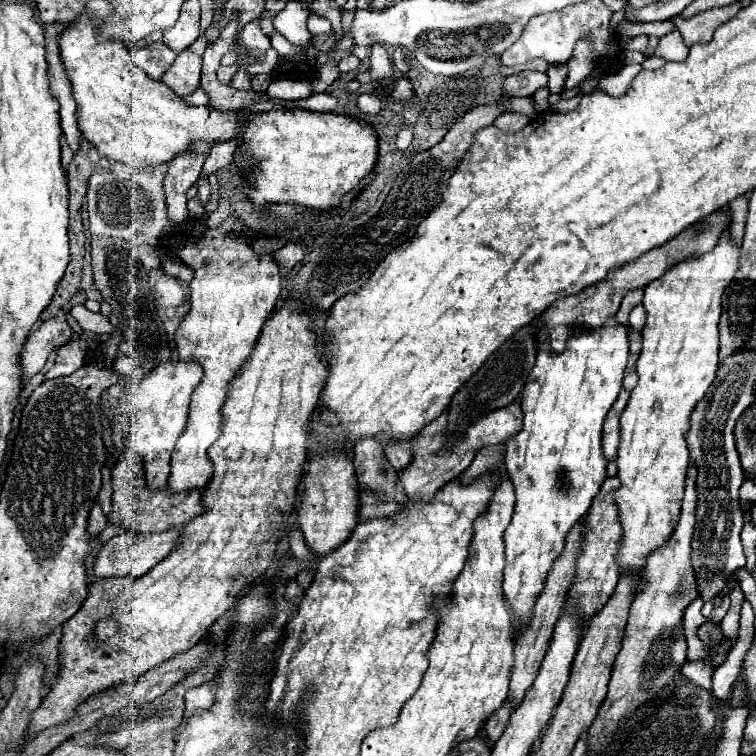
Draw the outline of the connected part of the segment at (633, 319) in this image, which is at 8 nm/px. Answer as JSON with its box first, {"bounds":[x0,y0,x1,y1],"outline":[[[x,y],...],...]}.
{"bounds":[629,305,647,333],"outline":[[[637,305],[633,311],[631,311],[631,317],[629,317],[629,323],[631,323],[631,329],[635,329],[637,333],[641,333],[641,329],[645,327],[645,319],[647,319],[647,313],[645,313],[645,307],[643,305]]]}

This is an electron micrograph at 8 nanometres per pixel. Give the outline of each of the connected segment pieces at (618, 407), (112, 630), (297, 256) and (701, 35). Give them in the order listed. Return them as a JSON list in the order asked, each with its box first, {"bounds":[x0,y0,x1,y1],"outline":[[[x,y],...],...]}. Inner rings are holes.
[{"bounds":[603,389,629,461],"outline":[[[621,389],[617,401],[613,403],[613,407],[609,409],[609,415],[605,417],[603,423],[603,451],[605,451],[605,459],[613,461],[617,455],[617,445],[619,445],[619,417],[627,405],[629,399],[629,391]]]},{"bounds":[95,619,119,641],"outline":[[[103,619],[103,621],[99,621],[97,623],[97,627],[95,627],[95,633],[97,633],[97,641],[105,641],[105,639],[109,639],[109,637],[113,637],[115,633],[117,633],[117,629],[119,629],[119,625],[113,621],[113,619]]]},{"bounds":[275,243,305,271],"outline":[[[287,243],[285,247],[281,247],[281,249],[275,253],[275,261],[277,261],[279,267],[285,269],[285,271],[293,269],[293,265],[299,263],[303,257],[305,257],[305,251],[303,251],[303,247],[301,247],[299,243]]]},{"bounds":[673,3,741,45],"outline":[[[731,3],[727,7],[719,7],[719,9],[709,9],[709,11],[703,11],[691,19],[683,19],[681,15],[679,17],[673,17],[673,25],[675,29],[679,29],[679,33],[683,35],[683,41],[685,45],[695,45],[695,43],[709,43],[715,29],[723,23],[727,23],[729,19],[733,19],[737,15],[737,11],[741,9],[741,3]]]}]

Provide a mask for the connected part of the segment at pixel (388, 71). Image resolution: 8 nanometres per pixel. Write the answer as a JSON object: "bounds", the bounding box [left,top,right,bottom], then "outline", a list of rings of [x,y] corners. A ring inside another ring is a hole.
{"bounds":[355,45,393,84],"outline":[[[373,45],[371,47],[371,69],[364,73],[364,75],[356,75],[355,79],[360,83],[369,84],[373,81],[381,81],[382,79],[389,79],[393,77],[393,63],[385,51],[385,45]]]}

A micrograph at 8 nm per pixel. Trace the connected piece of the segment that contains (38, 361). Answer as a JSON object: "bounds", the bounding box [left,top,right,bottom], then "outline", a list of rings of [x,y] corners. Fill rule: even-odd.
{"bounds":[21,317,71,381],"outline":[[[51,317],[45,319],[27,339],[25,351],[21,355],[21,371],[23,371],[23,381],[29,381],[35,373],[39,373],[49,357],[49,353],[65,343],[71,341],[71,327],[65,319],[61,317]]]}

